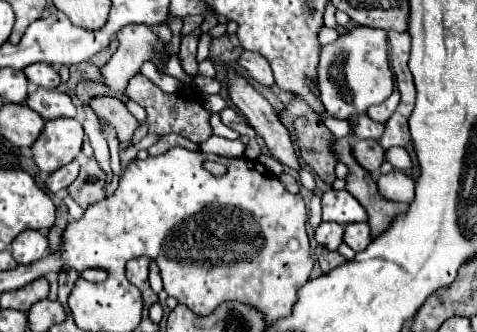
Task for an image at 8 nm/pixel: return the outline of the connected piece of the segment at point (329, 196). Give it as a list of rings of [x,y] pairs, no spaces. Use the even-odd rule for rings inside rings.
[[[329,189],[323,193],[321,201],[323,201],[323,221],[331,221],[329,217],[349,217],[349,219],[337,219],[335,223],[339,225],[365,221],[365,209],[357,205],[357,199],[353,199],[349,191]]]

